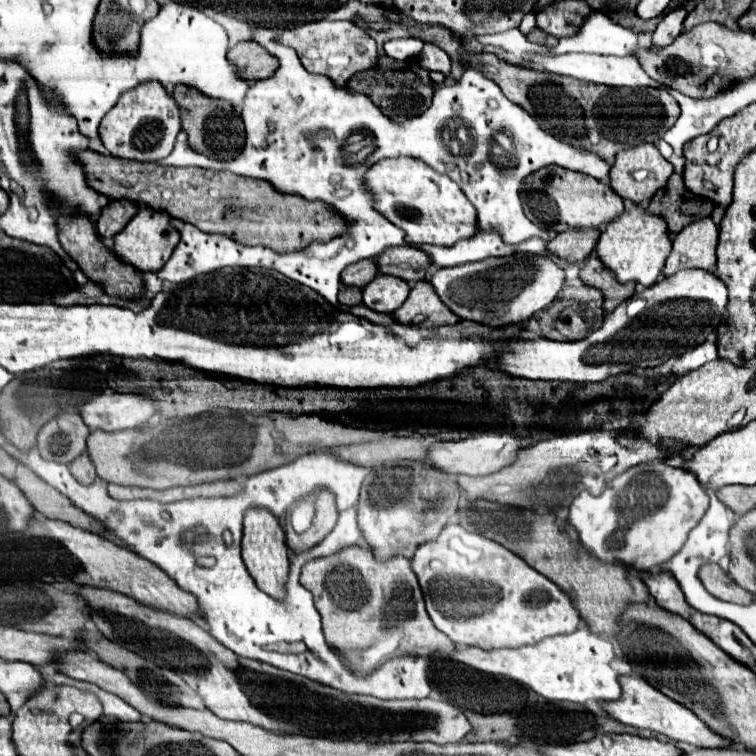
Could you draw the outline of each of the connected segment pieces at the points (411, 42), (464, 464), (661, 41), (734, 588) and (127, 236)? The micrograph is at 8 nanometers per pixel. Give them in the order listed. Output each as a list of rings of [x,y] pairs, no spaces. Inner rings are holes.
[[[396,38],[396,40],[388,40],[384,44],[384,52],[394,60],[408,60],[412,56],[418,56],[422,50],[424,42],[422,40],[414,40],[414,38]]]
[[[478,434],[478,436],[468,436],[466,440],[442,442],[430,450],[428,462],[448,474],[486,476],[510,466],[518,458],[518,452],[522,450],[522,440],[524,438],[516,434]]]
[[[686,4],[682,8],[676,8],[676,10],[670,10],[662,22],[658,24],[658,28],[654,30],[654,36],[652,36],[652,44],[658,44],[658,46],[666,46],[670,44],[680,32],[682,32],[682,24],[688,16],[688,10],[686,10]]]
[[[704,564],[698,572],[702,584],[706,586],[706,590],[726,602],[734,602],[734,604],[750,604],[754,602],[754,594],[750,594],[748,590],[740,588],[718,564]]]
[[[140,206],[138,214],[128,222],[128,226],[116,234],[114,238],[114,252],[120,260],[132,264],[140,272],[154,272],[160,270],[174,248],[178,246],[180,232],[172,226],[172,216],[162,210],[154,210],[150,206]]]

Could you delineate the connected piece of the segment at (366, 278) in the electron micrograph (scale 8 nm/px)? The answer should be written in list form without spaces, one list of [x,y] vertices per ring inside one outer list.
[[[360,260],[356,264],[350,264],[348,268],[344,268],[342,272],[342,282],[346,286],[358,286],[364,288],[366,284],[370,284],[370,280],[374,280],[374,276],[378,274],[378,264],[376,260]]]

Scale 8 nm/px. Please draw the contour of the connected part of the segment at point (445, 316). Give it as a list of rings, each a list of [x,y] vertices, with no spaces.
[[[422,280],[418,284],[412,284],[408,300],[394,312],[394,316],[400,322],[414,322],[414,324],[454,324],[458,316],[452,316],[450,308],[438,300],[438,294],[434,292],[432,284]]]

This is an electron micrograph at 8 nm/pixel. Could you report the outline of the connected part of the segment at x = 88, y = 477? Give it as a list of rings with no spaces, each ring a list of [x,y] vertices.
[[[82,454],[78,456],[72,464],[70,464],[70,472],[74,474],[74,478],[82,484],[92,484],[96,480],[96,468],[90,460],[88,454]]]

